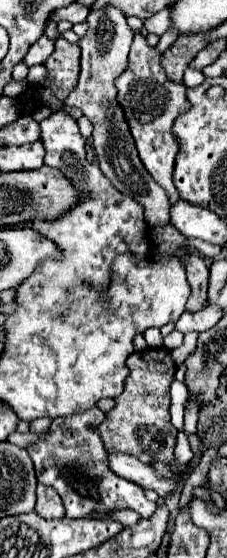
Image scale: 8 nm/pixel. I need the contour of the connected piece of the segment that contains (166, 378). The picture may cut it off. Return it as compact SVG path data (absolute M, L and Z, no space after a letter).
M150 348L130 354L126 360L130 374L124 382L122 394L116 398L116 406L106 412L104 422L100 424L100 438L108 452L126 452L142 460L144 464L152 462L172 462L176 428L170 422L170 382L174 380L176 364L166 348Z

